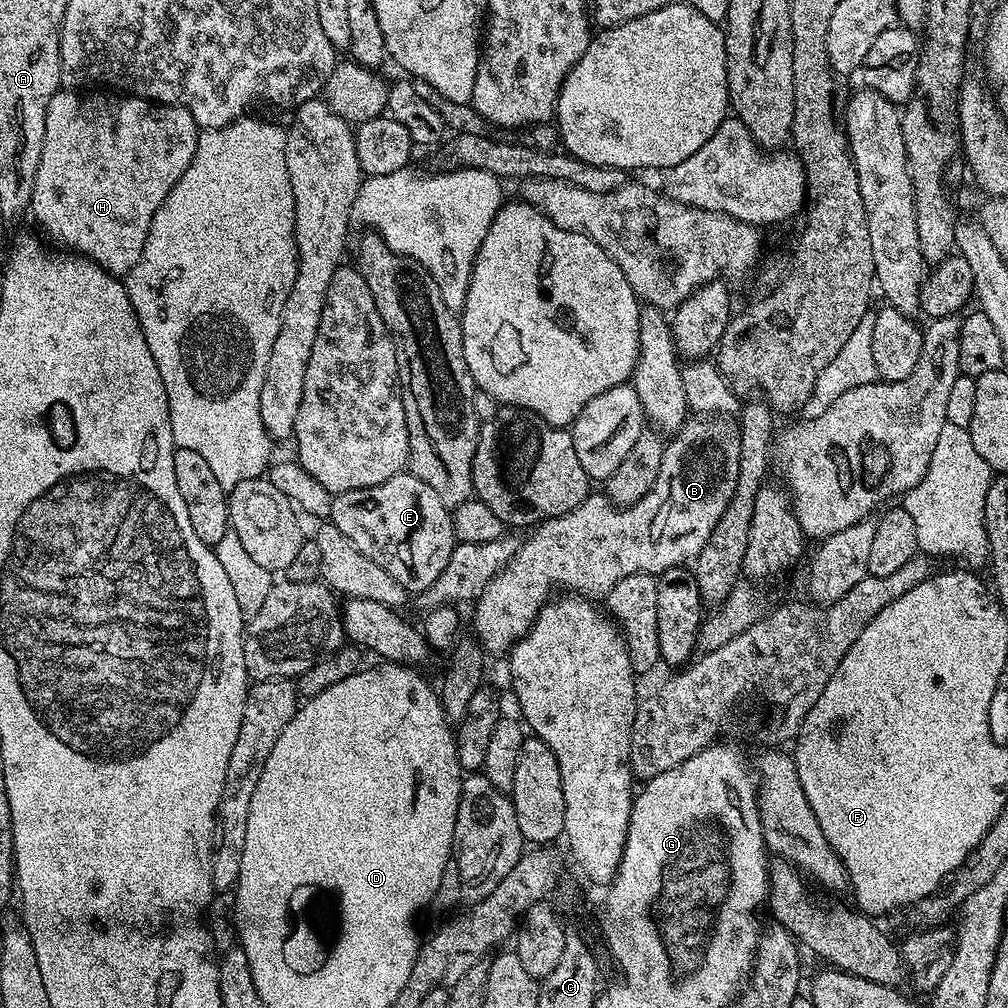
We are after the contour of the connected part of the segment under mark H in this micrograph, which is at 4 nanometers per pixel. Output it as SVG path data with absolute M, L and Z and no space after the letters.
M58 90L50 98L50 106L46 106L46 130L42 138L42 154L38 158L38 174L34 174L30 216L40 223L41 230L39 229L39 231L45 237L48 235L53 240L53 242L51 241L53 245L85 256L87 260L92 260L98 266L111 272L113 276L124 278L136 265L138 258L142 258L142 246L146 246L146 234L150 230L150 222L154 218L158 206L162 206L162 202L166 202L166 194L170 194L170 190L174 190L178 178L182 178L182 174L186 174L186 166L190 166L190 162L194 158L194 150L198 146L201 129L197 128L190 110L179 108L173 104L158 104L127 94L83 96L84 94L80 90Z

